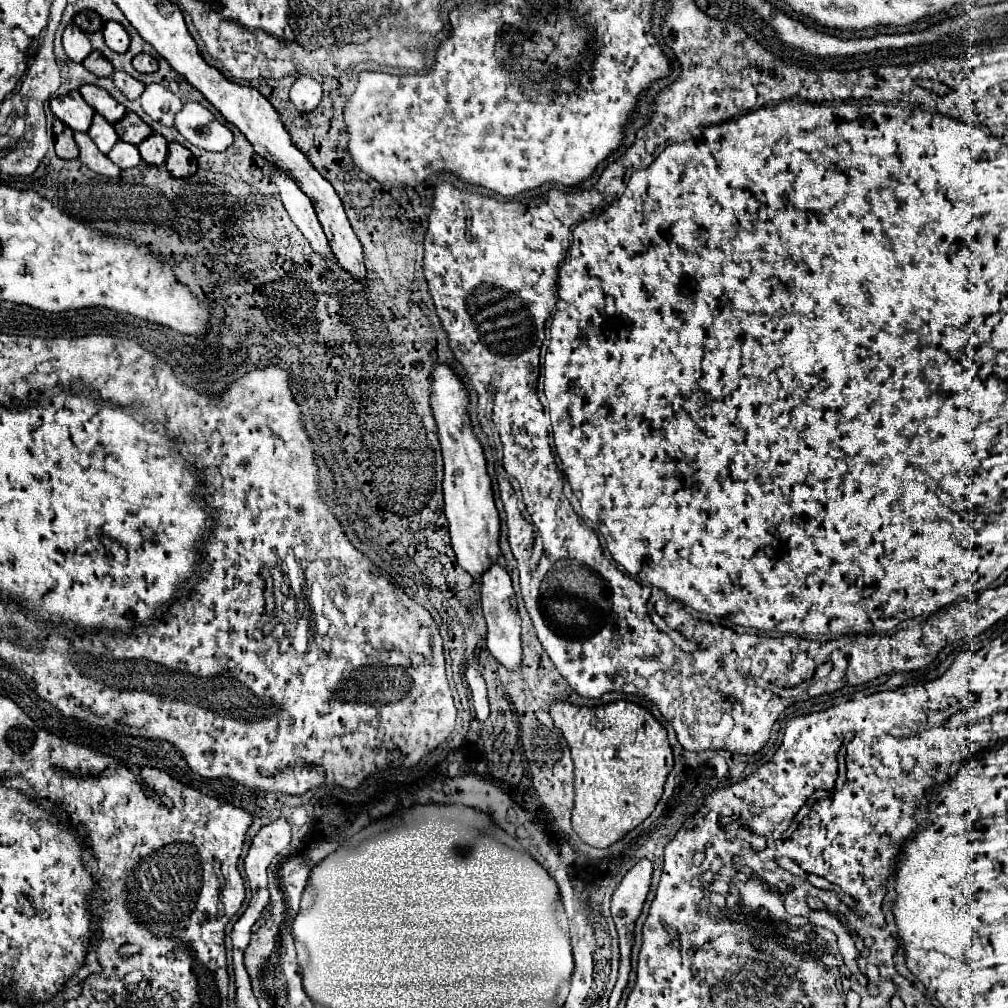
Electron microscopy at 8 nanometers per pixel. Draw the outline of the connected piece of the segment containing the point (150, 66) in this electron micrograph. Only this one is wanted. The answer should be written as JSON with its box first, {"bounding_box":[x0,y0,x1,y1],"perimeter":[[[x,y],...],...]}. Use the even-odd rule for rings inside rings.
{"bounding_box":[132,54,158,72],"perimeter":[[[138,54],[138,56],[134,56],[134,60],[132,60],[132,64],[134,64],[134,68],[138,70],[138,72],[156,72],[158,70],[158,62],[150,56],[150,54]]]}

